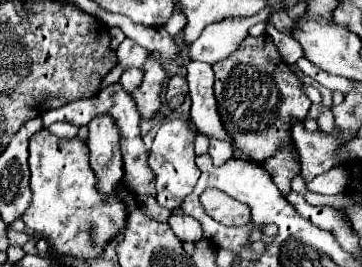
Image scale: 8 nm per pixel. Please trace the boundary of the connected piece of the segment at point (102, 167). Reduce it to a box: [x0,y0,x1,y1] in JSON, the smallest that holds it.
[89,115,123,195]

